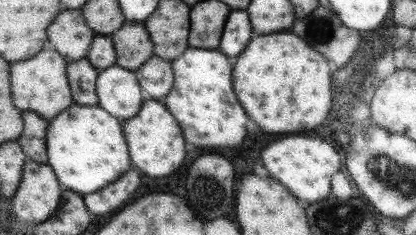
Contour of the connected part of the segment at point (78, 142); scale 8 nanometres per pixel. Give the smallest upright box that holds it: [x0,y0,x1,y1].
[45,104,130,195]

